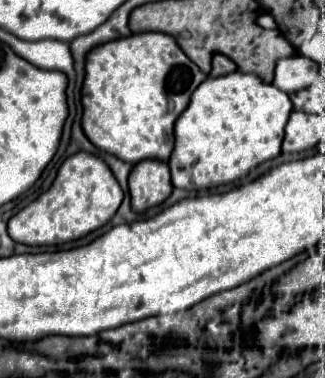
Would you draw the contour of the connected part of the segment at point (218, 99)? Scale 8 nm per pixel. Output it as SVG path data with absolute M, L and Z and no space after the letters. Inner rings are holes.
M231 72L227 76L217 76L217 78L207 76L201 82L201 86L197 86L189 106L183 110L183 114L175 122L175 146L169 156L173 186L185 188L185 190L221 186L237 178L243 178L257 164L279 156L283 130L291 110L293 106L289 96L283 90L275 88L273 84L265 84L255 74Z

